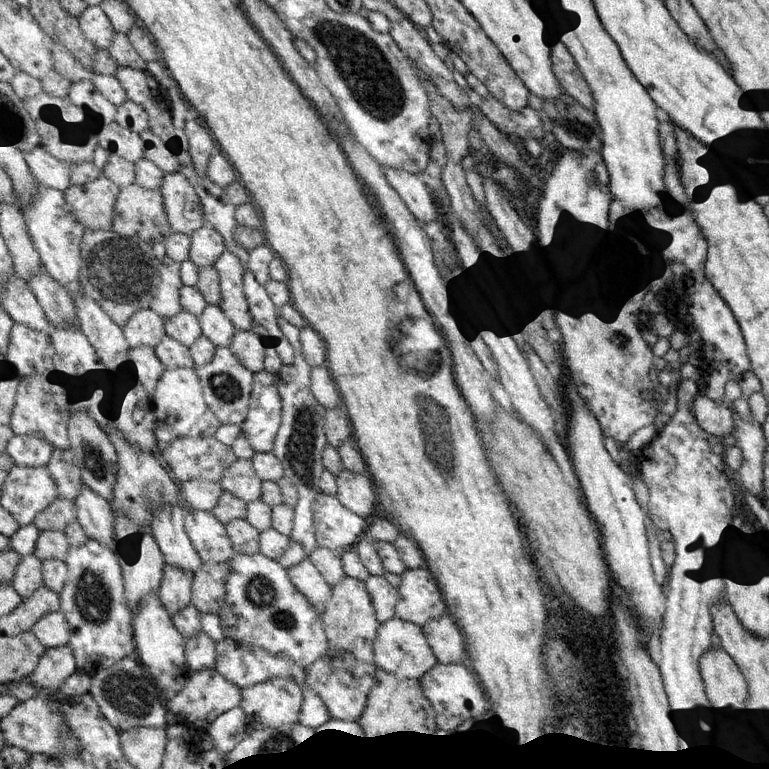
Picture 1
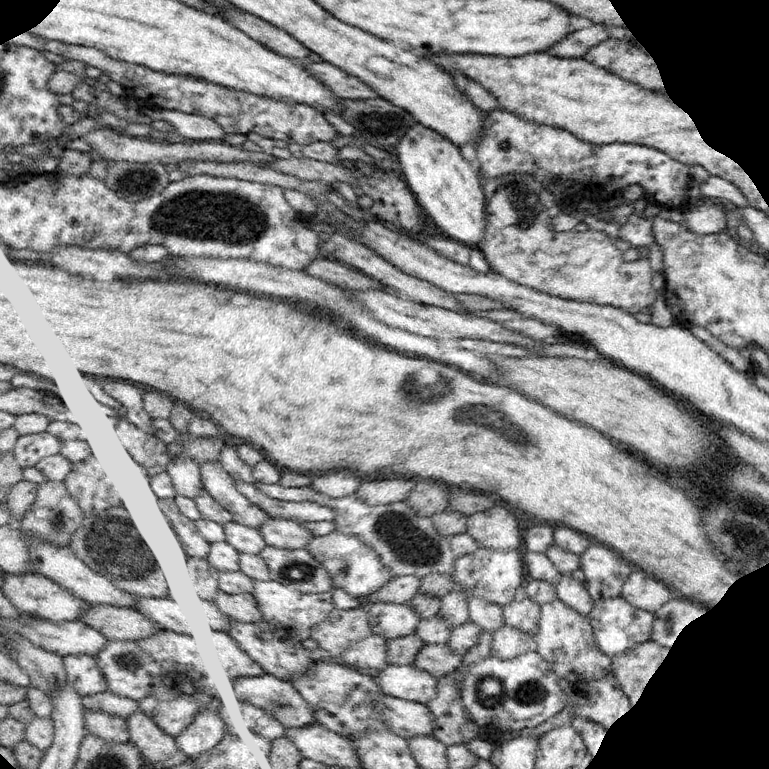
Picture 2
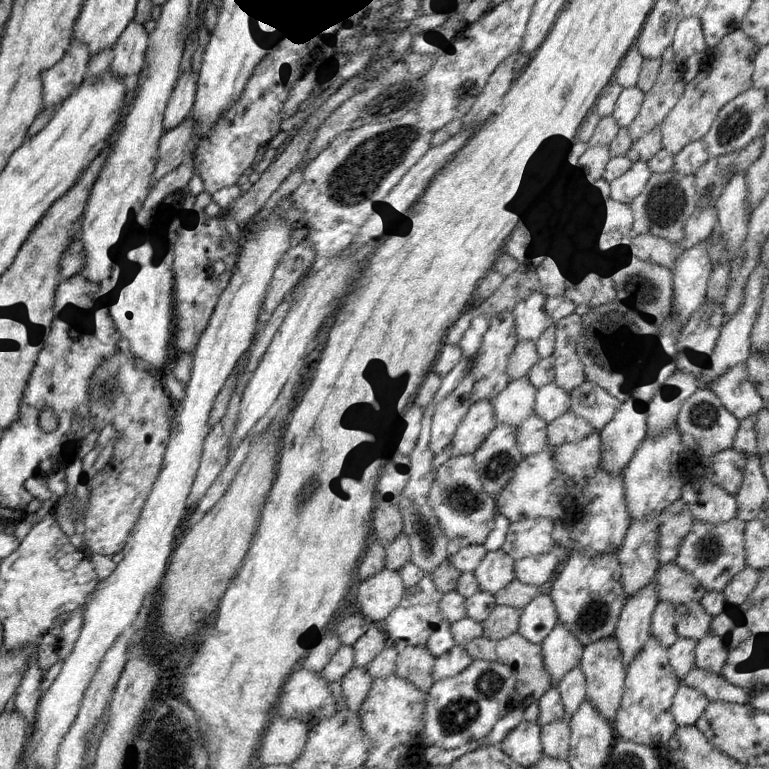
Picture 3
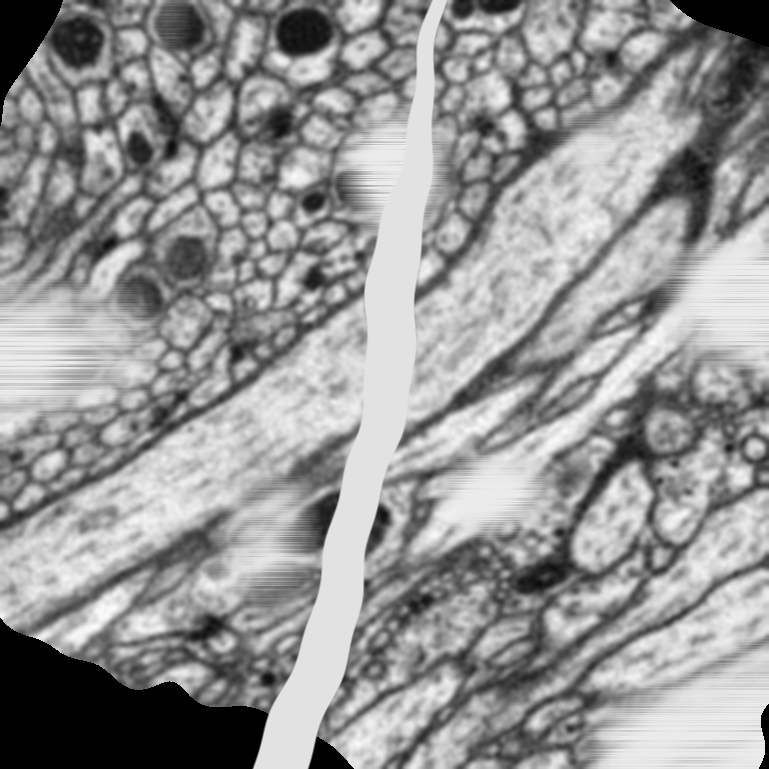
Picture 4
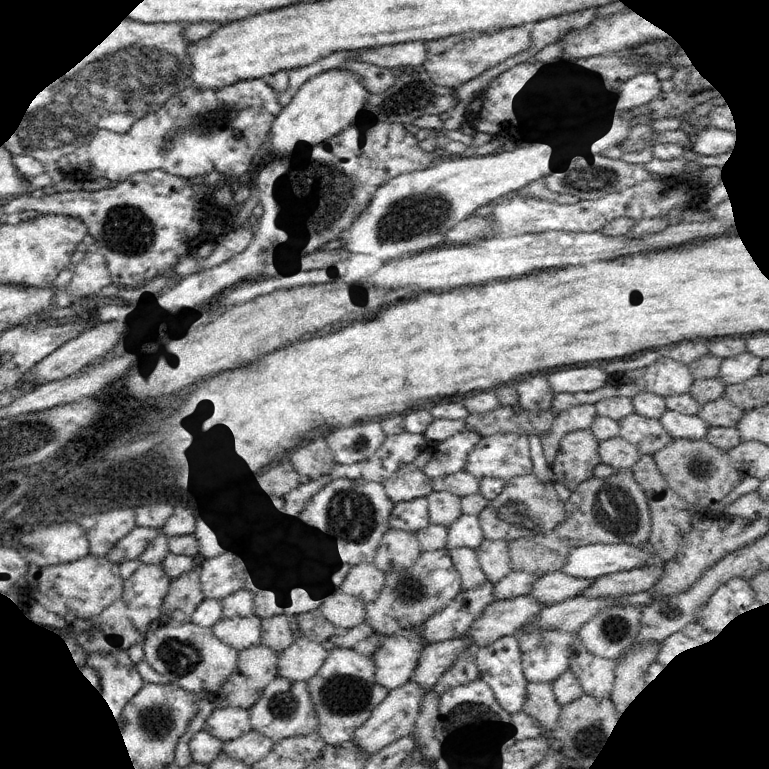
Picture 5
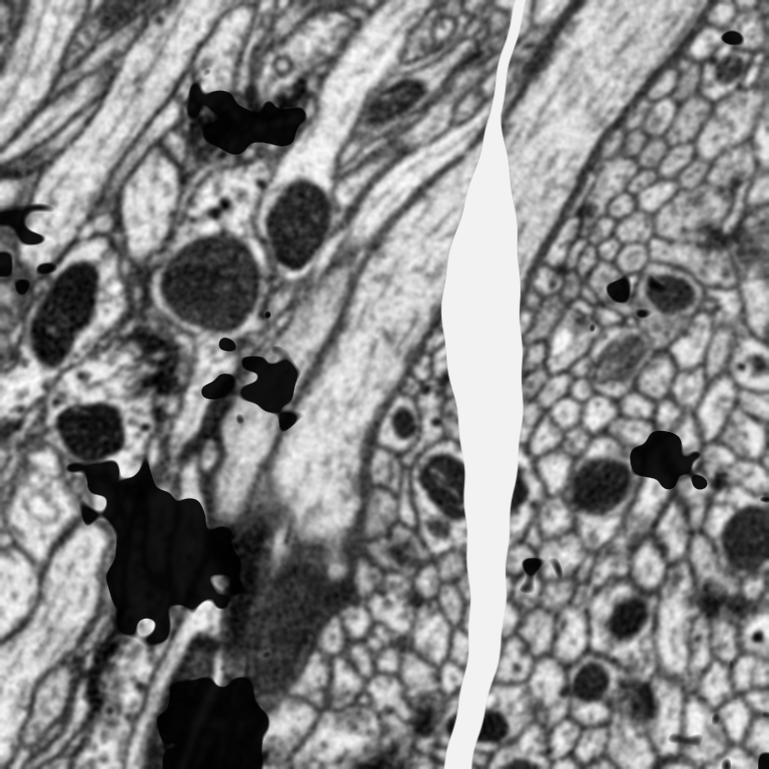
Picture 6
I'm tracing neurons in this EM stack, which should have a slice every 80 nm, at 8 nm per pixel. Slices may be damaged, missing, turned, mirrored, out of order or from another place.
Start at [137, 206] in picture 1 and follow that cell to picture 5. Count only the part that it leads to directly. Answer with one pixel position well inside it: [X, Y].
[574, 463]

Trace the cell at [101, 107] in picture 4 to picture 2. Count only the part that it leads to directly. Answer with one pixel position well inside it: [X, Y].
[107, 727]

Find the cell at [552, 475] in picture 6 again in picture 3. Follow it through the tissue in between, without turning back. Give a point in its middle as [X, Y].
[538, 492]

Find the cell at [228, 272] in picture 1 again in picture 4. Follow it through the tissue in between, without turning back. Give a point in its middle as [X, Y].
[299, 272]

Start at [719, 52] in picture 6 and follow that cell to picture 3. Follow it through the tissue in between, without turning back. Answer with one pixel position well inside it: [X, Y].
[689, 39]

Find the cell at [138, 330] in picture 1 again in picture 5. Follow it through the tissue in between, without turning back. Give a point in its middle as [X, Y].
[493, 556]

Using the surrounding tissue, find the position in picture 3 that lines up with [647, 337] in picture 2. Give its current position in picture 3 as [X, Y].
[127, 570]

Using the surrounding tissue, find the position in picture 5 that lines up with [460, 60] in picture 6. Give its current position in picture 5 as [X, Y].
[653, 182]

